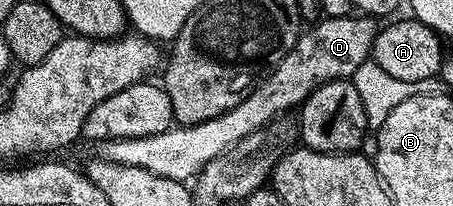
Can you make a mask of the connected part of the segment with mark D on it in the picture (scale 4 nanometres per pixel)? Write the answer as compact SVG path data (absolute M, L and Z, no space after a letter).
M371 16L355 17L359 18L327 18L324 22L321 22L322 20L316 21L314 23L316 26L312 30L304 29L300 33L297 44L293 44L290 52L275 65L274 70L270 71L262 82L256 85L249 96L245 96L245 100L241 100L241 104L237 104L237 108L233 108L213 120L205 120L201 124L193 124L192 126L176 125L157 136L115 138L112 142L104 142L98 147L98 157L107 158L110 162L116 162L117 164L129 164L135 168L145 168L157 176L165 176L169 180L177 180L182 183L194 179L205 168L205 164L209 164L209 160L227 153L245 136L257 132L267 123L276 121L280 116L286 115L283 113L290 106L292 108L298 107L317 87L324 86L327 82L350 79L357 72L357 68L360 68L364 61L371 58L371 45L375 43L377 33L376 19Z

